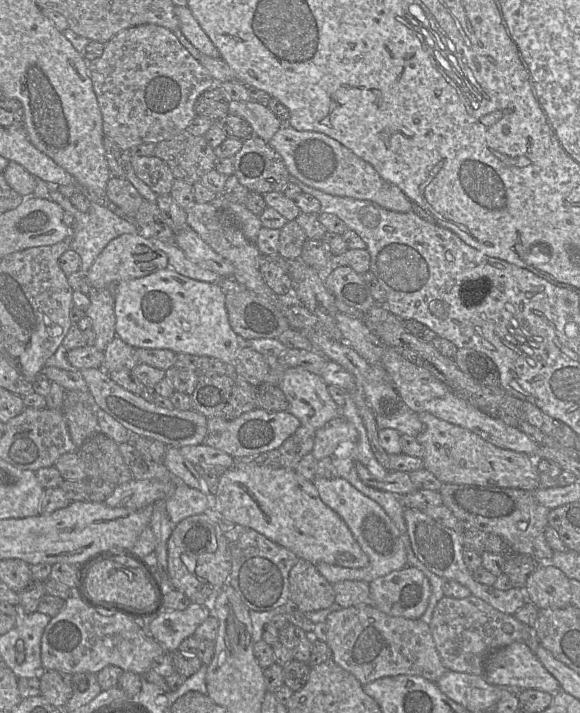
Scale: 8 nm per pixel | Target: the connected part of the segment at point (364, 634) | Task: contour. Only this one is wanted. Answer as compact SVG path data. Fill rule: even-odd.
M360 604L332 612L326 619L326 643L332 651L332 659L350 672L364 686L383 677L398 675L421 676L433 683L448 671L438 654L430 626L421 619L389 616L371 604Z

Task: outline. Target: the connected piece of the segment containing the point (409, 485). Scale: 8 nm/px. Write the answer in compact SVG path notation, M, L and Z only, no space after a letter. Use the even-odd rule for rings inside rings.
M360 462L355 463L355 469L364 484L378 490L392 492L397 496L416 491L416 487L407 472L388 471L384 478L376 478Z

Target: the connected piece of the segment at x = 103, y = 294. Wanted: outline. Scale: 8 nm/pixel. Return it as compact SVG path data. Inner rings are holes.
M91 289L89 293L90 306L86 316L92 322L94 331L93 346L104 351L108 343L116 337L114 314L114 298L108 289Z

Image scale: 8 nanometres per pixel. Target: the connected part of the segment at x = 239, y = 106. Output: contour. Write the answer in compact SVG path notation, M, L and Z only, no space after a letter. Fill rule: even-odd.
M230 101L229 113L244 118L251 125L254 135L266 142L275 135L282 125L267 106L256 101Z

